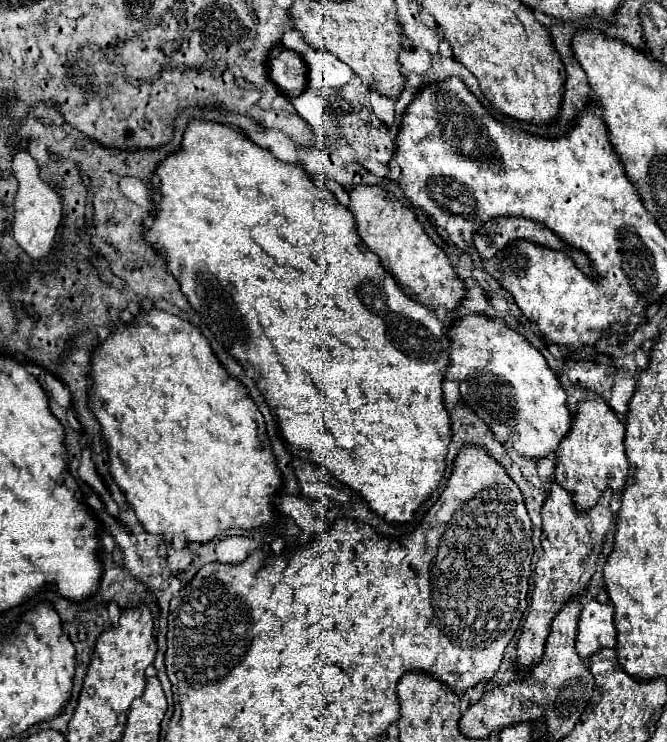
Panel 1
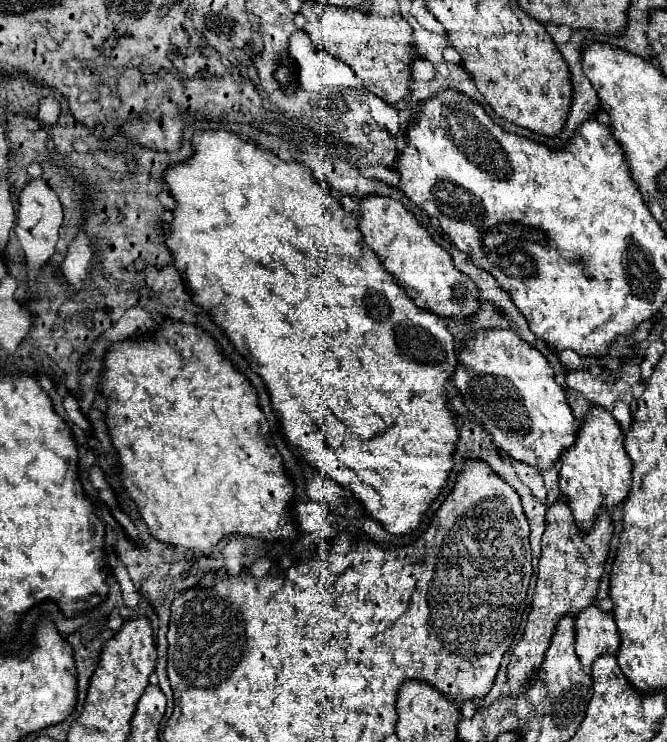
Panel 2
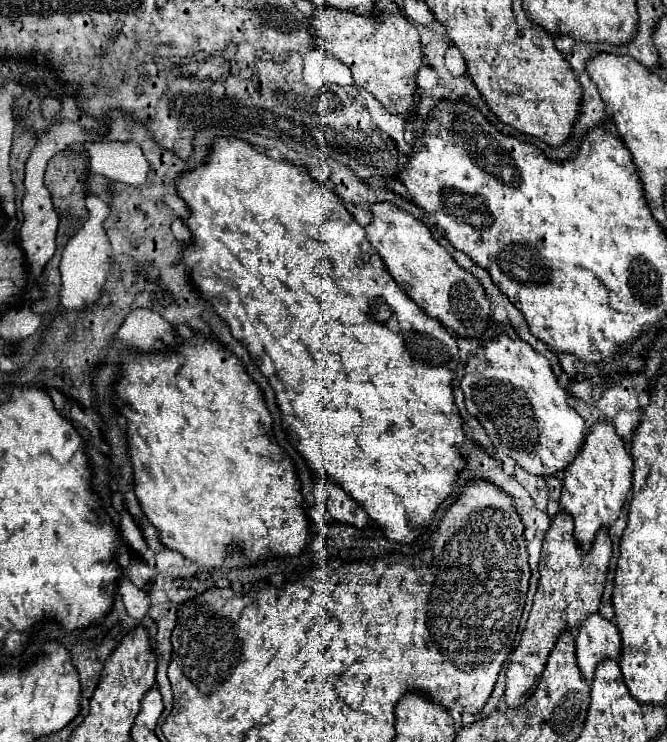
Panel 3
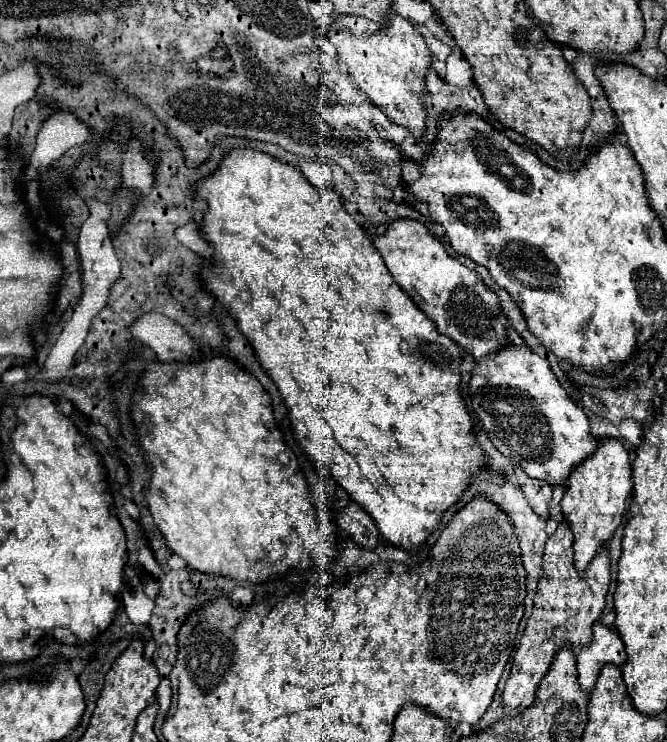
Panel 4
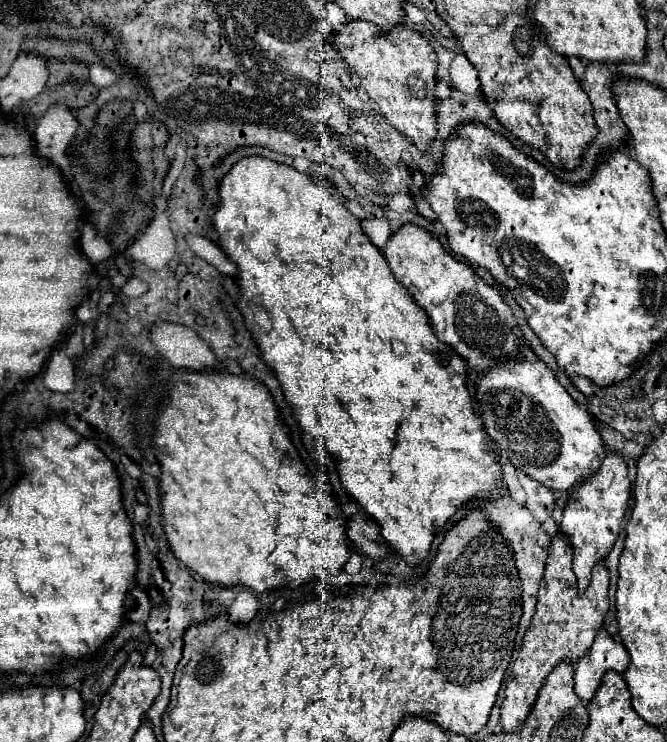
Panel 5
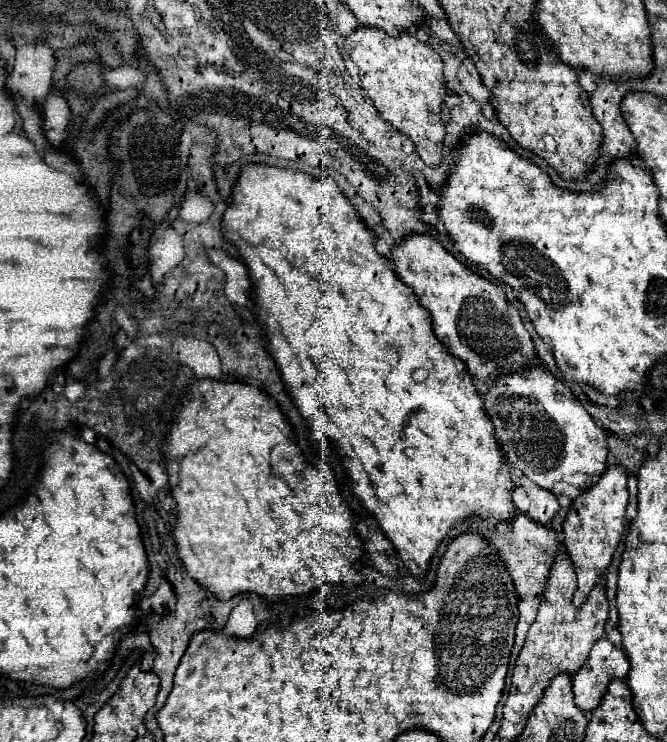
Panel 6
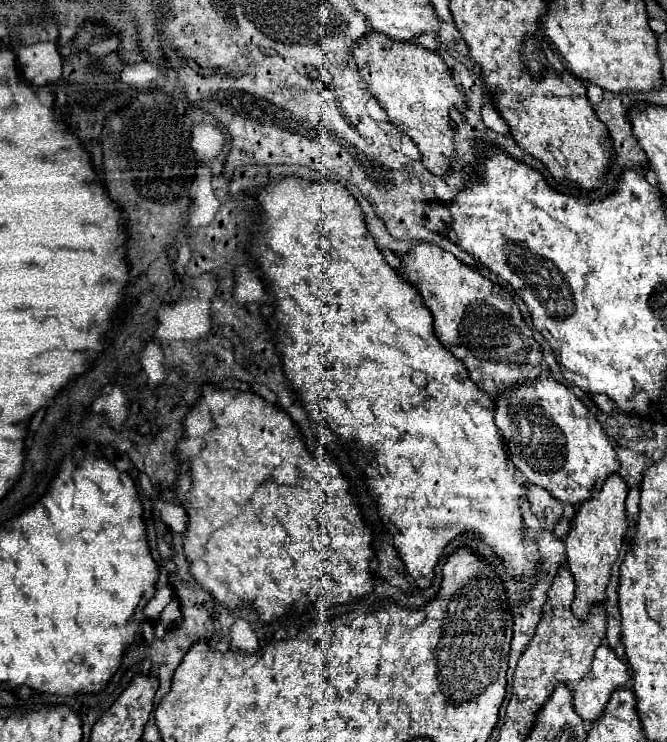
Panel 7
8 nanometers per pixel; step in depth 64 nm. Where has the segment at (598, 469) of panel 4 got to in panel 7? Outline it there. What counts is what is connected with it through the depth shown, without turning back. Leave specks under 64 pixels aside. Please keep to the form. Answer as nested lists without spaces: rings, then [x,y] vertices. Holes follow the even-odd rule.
[[[618,474],[610,476],[588,502],[576,508],[576,516],[564,540],[568,552],[568,570],[572,572],[576,582],[576,598],[572,602],[572,612],[582,622],[588,620],[590,608],[594,604],[602,604],[606,600],[606,586],[610,582],[610,572],[614,562],[618,560],[622,540],[628,530],[626,506],[624,506],[626,496],[628,496],[626,482]]]

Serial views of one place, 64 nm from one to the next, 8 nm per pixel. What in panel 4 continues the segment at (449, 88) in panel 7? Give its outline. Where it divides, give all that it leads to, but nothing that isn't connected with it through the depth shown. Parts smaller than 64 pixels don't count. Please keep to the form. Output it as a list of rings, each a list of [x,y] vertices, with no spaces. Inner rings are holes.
[[[394,10],[388,16],[390,26],[372,22],[360,16],[336,16],[336,22],[328,26],[325,37],[334,44],[340,42],[338,56],[348,66],[352,80],[360,90],[368,94],[374,106],[378,106],[394,124],[404,126],[414,138],[424,138],[426,130],[426,106],[428,90],[424,84],[426,72],[432,64],[432,52],[428,50],[420,30],[404,20]]]

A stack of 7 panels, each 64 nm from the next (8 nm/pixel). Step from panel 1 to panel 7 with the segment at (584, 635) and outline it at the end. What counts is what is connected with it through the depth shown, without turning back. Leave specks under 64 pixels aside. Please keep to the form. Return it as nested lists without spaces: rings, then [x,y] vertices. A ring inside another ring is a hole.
[[[600,646],[594,654],[590,674],[586,674],[586,678],[574,688],[574,710],[586,724],[592,724],[604,712],[612,692],[626,686],[628,680],[628,666],[612,648]]]

